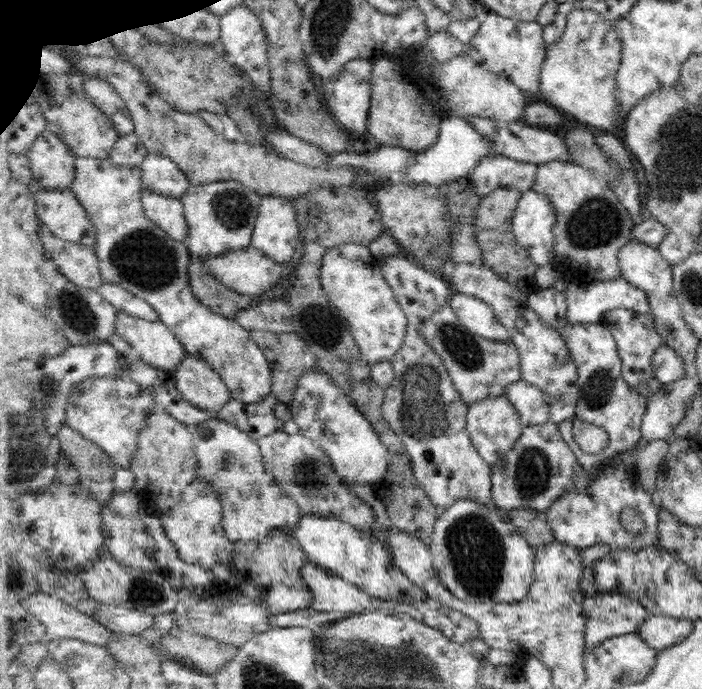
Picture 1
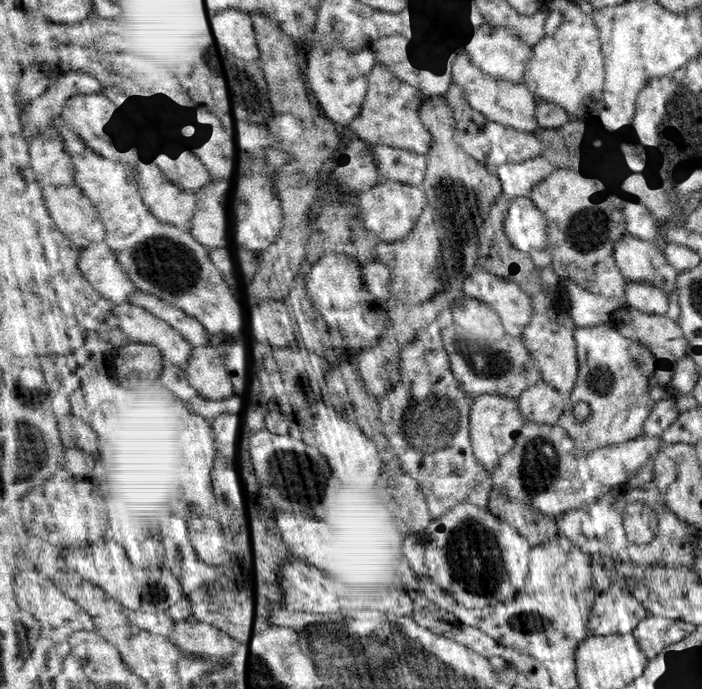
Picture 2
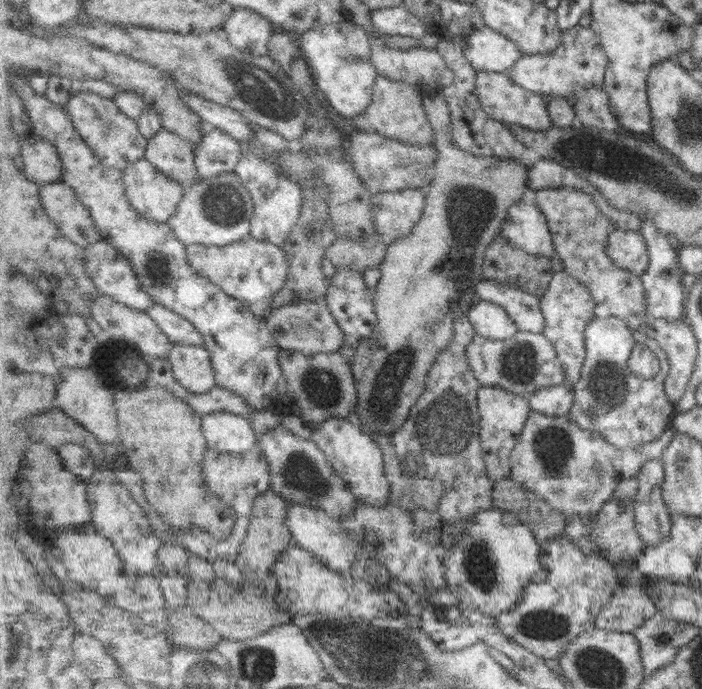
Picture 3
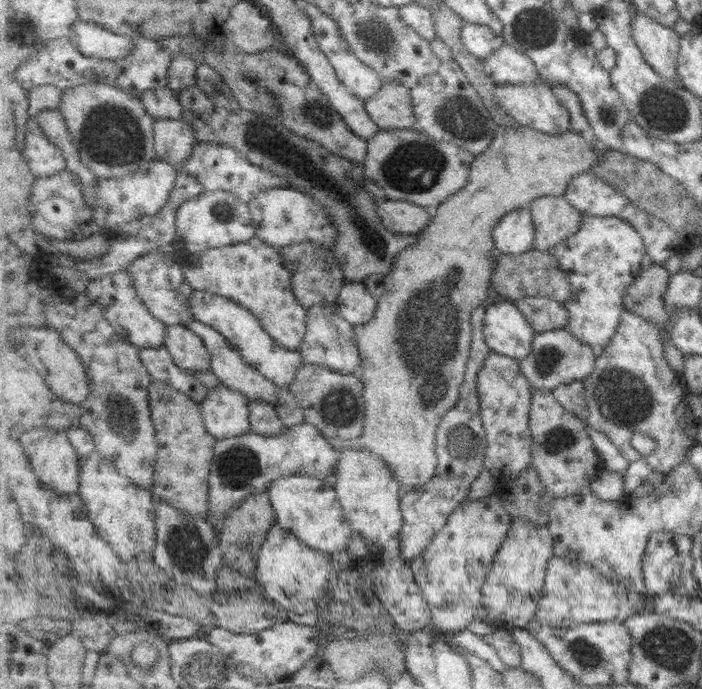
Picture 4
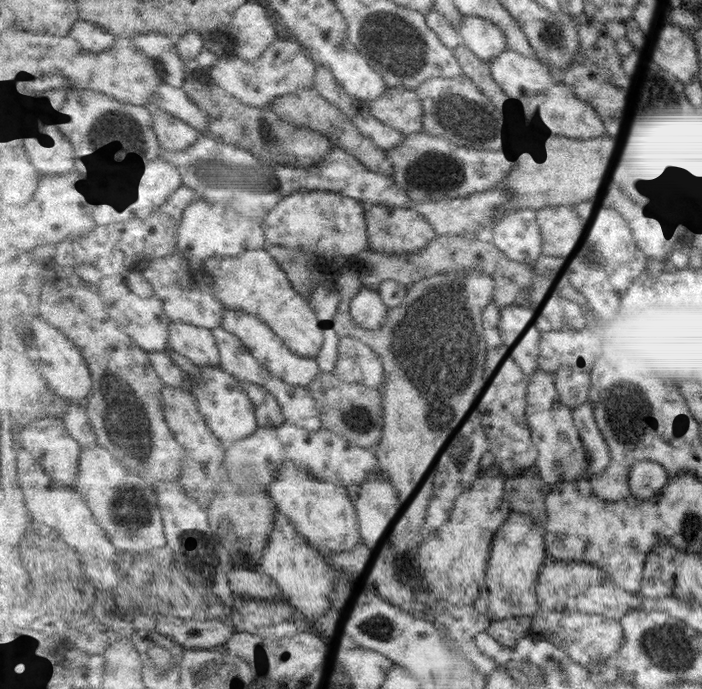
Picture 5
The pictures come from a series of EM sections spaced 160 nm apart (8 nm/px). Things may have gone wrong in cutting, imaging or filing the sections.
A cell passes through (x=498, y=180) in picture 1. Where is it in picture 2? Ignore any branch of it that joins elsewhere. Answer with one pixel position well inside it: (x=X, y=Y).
(x=518, y=179)

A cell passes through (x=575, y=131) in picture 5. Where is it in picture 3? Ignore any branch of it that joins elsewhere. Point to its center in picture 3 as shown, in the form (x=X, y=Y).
(x=501, y=98)

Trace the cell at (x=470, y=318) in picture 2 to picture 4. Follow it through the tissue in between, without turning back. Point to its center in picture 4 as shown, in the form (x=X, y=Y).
(x=508, y=332)

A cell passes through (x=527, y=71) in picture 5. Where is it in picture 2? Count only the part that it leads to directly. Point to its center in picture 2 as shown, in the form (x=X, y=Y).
(x=569, y=69)

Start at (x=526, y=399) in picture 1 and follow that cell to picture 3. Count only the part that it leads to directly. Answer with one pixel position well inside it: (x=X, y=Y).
(x=553, y=401)

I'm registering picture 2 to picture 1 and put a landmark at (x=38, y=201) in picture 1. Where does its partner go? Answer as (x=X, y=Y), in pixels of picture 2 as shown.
(x=44, y=200)

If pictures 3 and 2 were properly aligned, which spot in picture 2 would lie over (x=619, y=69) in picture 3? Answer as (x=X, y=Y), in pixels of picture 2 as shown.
(x=614, y=69)

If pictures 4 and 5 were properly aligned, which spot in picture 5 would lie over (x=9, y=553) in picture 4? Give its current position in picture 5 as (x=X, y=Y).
(x=14, y=555)

